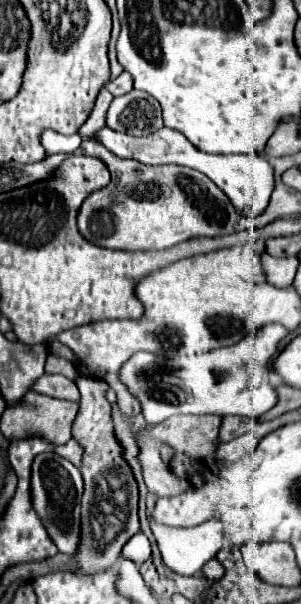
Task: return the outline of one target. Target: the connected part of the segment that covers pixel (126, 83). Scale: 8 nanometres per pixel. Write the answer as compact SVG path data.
M123 72L119 78L115 80L109 80L109 84L105 86L113 96L121 96L121 94L127 94L133 90L133 78L129 76L129 72Z

